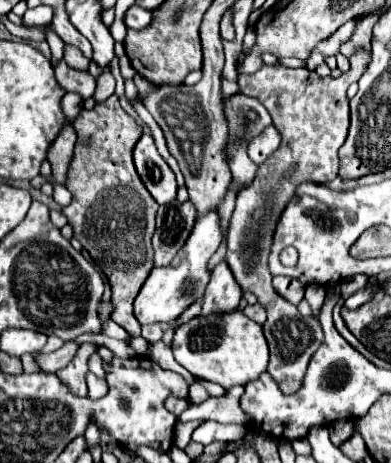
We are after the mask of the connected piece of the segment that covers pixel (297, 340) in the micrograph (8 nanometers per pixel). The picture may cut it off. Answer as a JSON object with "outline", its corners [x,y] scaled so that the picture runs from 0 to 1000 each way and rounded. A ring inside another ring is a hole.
{"outline":[[[910,104],[910,117],[895,121],[893,132],[895,149],[864,168],[824,168],[798,151],[742,151],[716,138],[675,138],[650,160],[609,164],[614,199],[629,207],[655,207],[675,225],[696,251],[701,276],[721,294],[721,307],[711,324],[660,359],[650,393],[609,419],[604,449],[583,488],[578,566],[588,570],[588,583],[598,583],[598,600],[614,622],[650,631],[660,652],[685,674],[685,691],[675,700],[675,726],[691,743],[685,803],[701,812],[701,821],[711,821],[731,851],[760,847],[767,838],[783,790],[824,743],[829,717],[803,683],[772,687],[762,665],[701,626],[696,592],[685,583],[685,553],[706,484],[721,467],[721,454],[752,428],[752,410],[772,393],[829,397],[864,380],[864,320],[880,311],[895,268],[885,194],[936,156],[946,117],[931,104]]]}

